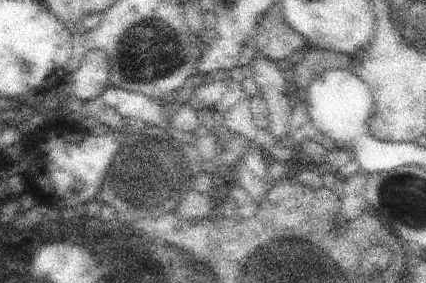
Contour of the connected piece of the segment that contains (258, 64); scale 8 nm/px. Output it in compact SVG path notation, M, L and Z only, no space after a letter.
M257 51L251 65L251 77L255 79L263 101L267 103L269 111L269 131L275 139L285 139L291 123L291 103L289 95L285 93L285 79L283 73L277 69L275 61L263 55L263 51Z

